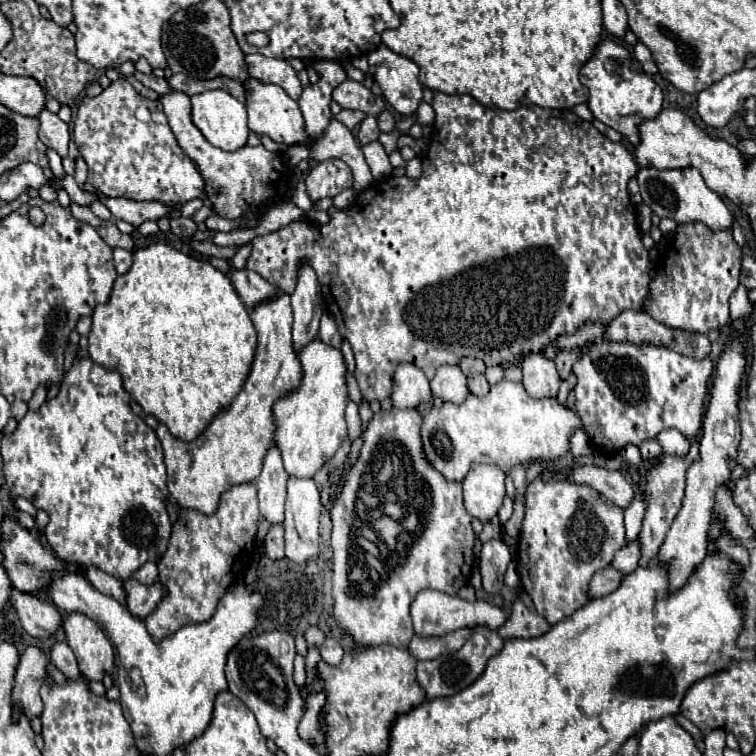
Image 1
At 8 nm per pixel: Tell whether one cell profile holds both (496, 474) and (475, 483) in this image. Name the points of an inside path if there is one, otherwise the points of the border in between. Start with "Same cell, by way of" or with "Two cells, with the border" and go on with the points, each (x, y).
Same cell, by way of (485, 479)

